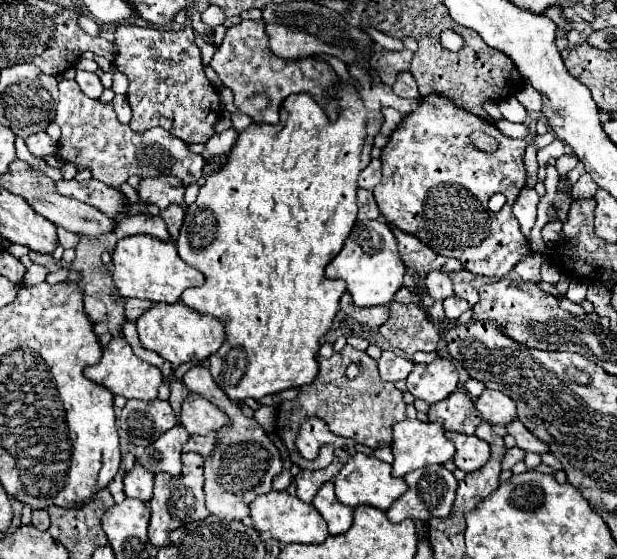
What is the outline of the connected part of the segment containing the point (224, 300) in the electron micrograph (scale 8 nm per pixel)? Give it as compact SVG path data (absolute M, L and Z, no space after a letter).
M350 65L350 75L354 77L354 83L346 85L340 81L340 87L336 89L336 97L340 99L340 117L338 121L330 123L326 119L326 113L322 111L322 107L314 101L312 95L306 93L298 93L298 95L290 95L286 97L286 101L282 103L280 109L280 121L276 125L266 125L266 123L252 123L246 131L240 133L236 145L230 151L228 163L214 175L210 175L204 183L204 187L200 187L198 199L186 209L186 217L184 217L184 225L180 229L180 237L176 241L176 249L178 255L194 269L202 271L206 277L206 283L202 287L194 287L194 289L186 289L182 293L182 301L184 305L188 305L194 311L206 313L216 317L218 321L222 321L224 329L226 329L226 341L224 345L210 357L208 361L208 369L212 379L216 381L216 385L236 403L242 403L244 399L252 397L256 401L260 401L266 395L274 395L292 387L302 387L306 383L312 383L316 379L318 373L318 349L320 349L320 341L322 337L332 329L334 317L340 309L340 297L346 291L342 281L328 281L324 277L324 267L340 253L346 237L352 231L352 225L356 221L356 189L358 189L358 175L364 167L368 167L370 163L370 151L372 151L372 141L380 129L382 123L382 115L380 115L380 107L392 107L398 109L402 115L410 113L414 107L418 107L416 99L402 99L398 95L394 95L392 87L388 85L370 85L370 79L366 75L366 71L360 65Z

